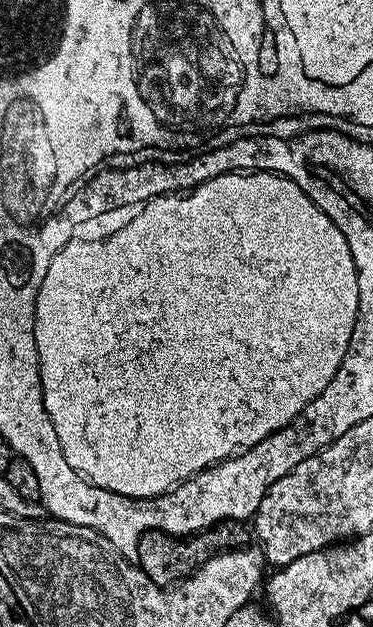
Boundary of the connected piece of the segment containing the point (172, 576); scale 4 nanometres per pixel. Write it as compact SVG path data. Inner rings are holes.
M229 517L224 523L216 523L209 530L200 531L199 534L190 537L166 535L163 531L147 531L139 538L137 544L137 550L139 550L137 566L158 587L170 588L172 585L186 579L187 576L195 574L214 555L222 555L224 551L242 548L249 539L248 524L246 527L243 523L246 522L235 517Z

